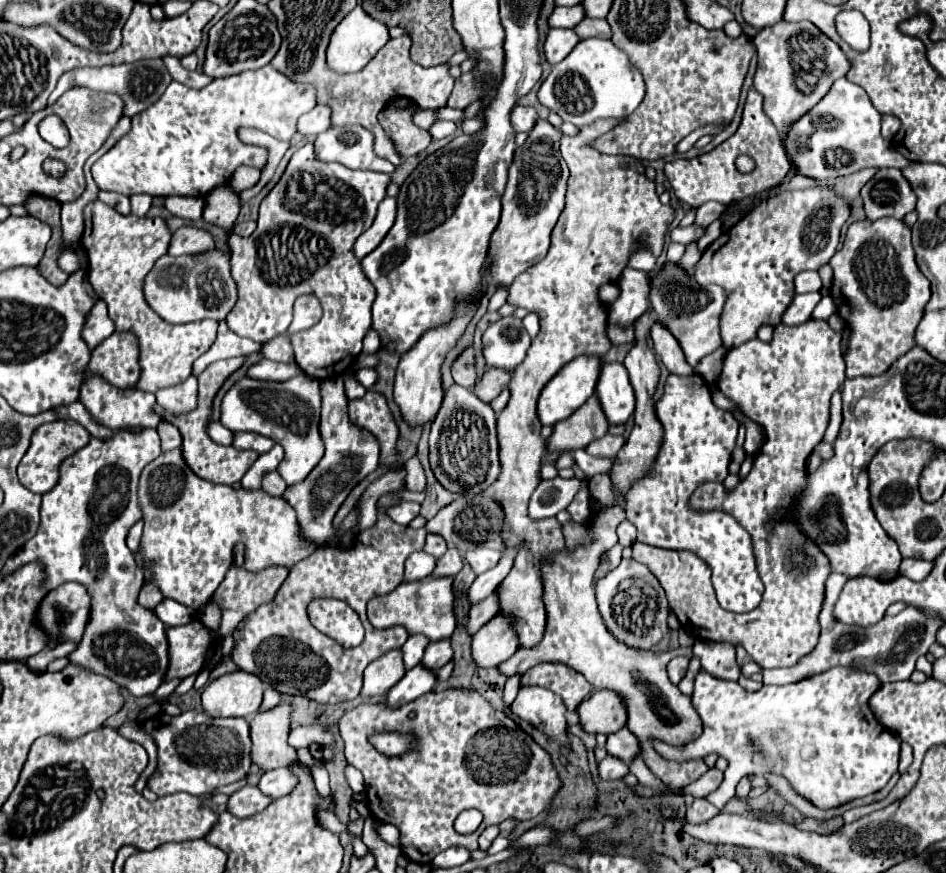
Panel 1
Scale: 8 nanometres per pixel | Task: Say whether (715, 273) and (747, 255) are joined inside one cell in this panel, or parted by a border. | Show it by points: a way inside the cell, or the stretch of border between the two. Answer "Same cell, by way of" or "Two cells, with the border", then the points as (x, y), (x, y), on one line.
Same cell, by way of (734, 271)

